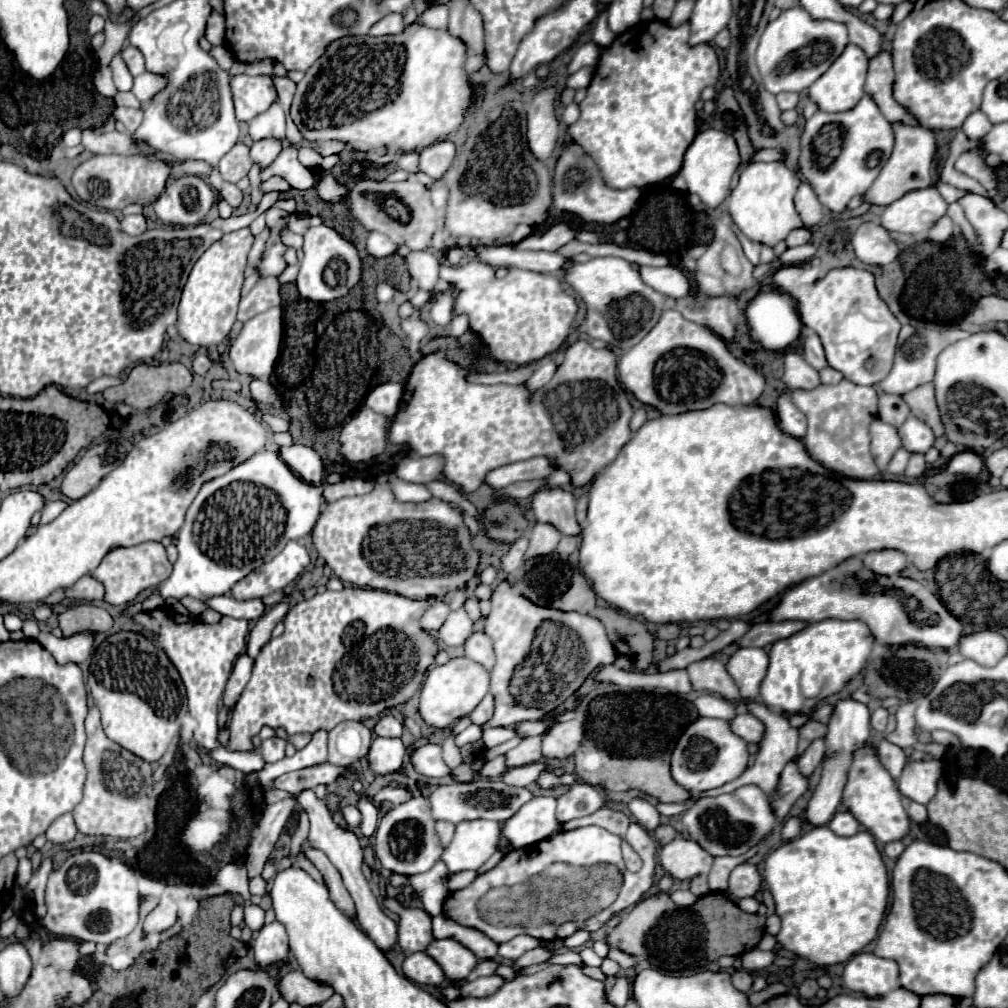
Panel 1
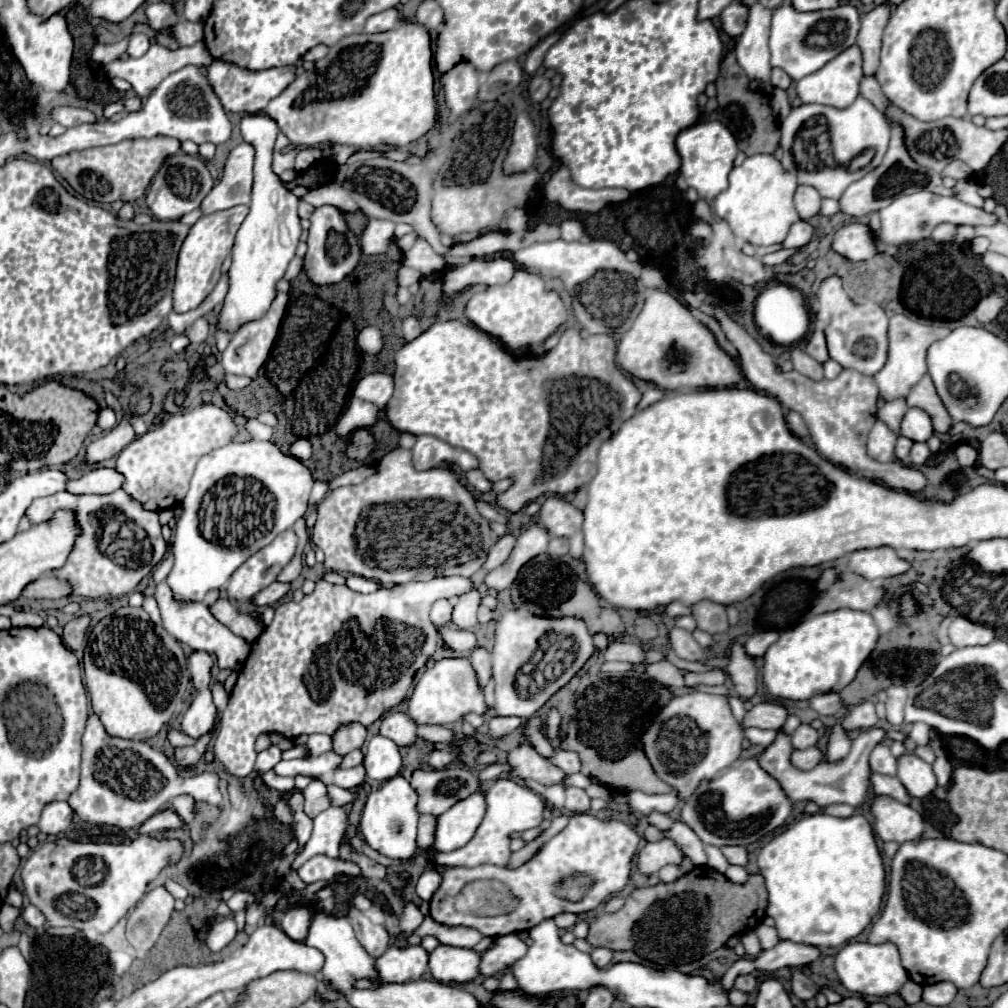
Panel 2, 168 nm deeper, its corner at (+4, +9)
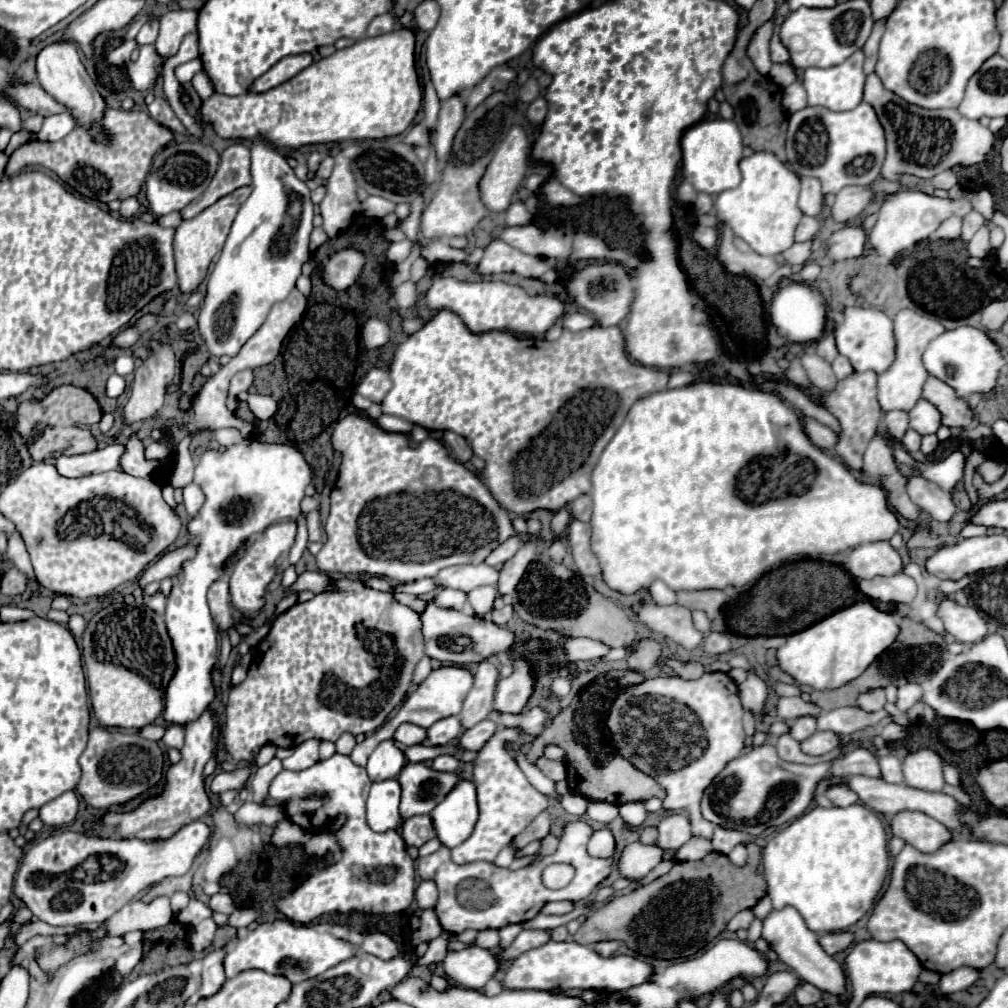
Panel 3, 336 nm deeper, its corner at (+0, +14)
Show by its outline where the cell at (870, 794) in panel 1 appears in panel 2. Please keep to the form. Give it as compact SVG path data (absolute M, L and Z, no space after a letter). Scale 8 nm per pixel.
M873 795L871 799L871 815L875 819L873 831L883 841L915 841L923 833L923 817L901 801L893 801L893 797Z

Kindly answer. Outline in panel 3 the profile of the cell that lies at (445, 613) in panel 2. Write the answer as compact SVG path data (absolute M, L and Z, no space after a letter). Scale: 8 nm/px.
M443 588L439 594L437 594L437 604L443 606L443 608L455 608L455 610L461 610L463 604L467 600L467 594L461 592L461 590L453 590L453 588Z

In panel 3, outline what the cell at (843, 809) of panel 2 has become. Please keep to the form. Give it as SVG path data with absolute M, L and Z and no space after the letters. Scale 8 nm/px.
M831 784L827 790L825 790L825 796L835 804L835 806L849 806L849 804L855 804L859 802L859 796L845 784Z

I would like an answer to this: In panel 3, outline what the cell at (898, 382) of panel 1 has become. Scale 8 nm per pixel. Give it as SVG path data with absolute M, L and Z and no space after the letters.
M901 310L895 316L895 340L897 340L897 358L891 364L891 368L883 374L879 374L877 380L877 398L879 398L879 406L883 412L891 412L891 410L905 410L909 412L913 408L913 404L921 398L921 388L927 380L927 372L923 368L921 356L925 352L925 346L937 338L945 328L939 322L933 322L925 316L919 316L913 310Z

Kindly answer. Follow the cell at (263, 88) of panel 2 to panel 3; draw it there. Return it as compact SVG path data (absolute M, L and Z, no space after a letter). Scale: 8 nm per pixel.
M309 52L305 54L293 54L293 56L285 56L281 58L273 68L269 68L263 76L259 76L253 86L251 92L267 92L283 82L287 82L289 78L293 78L295 74L299 74L303 68L307 68L313 62L313 56Z

